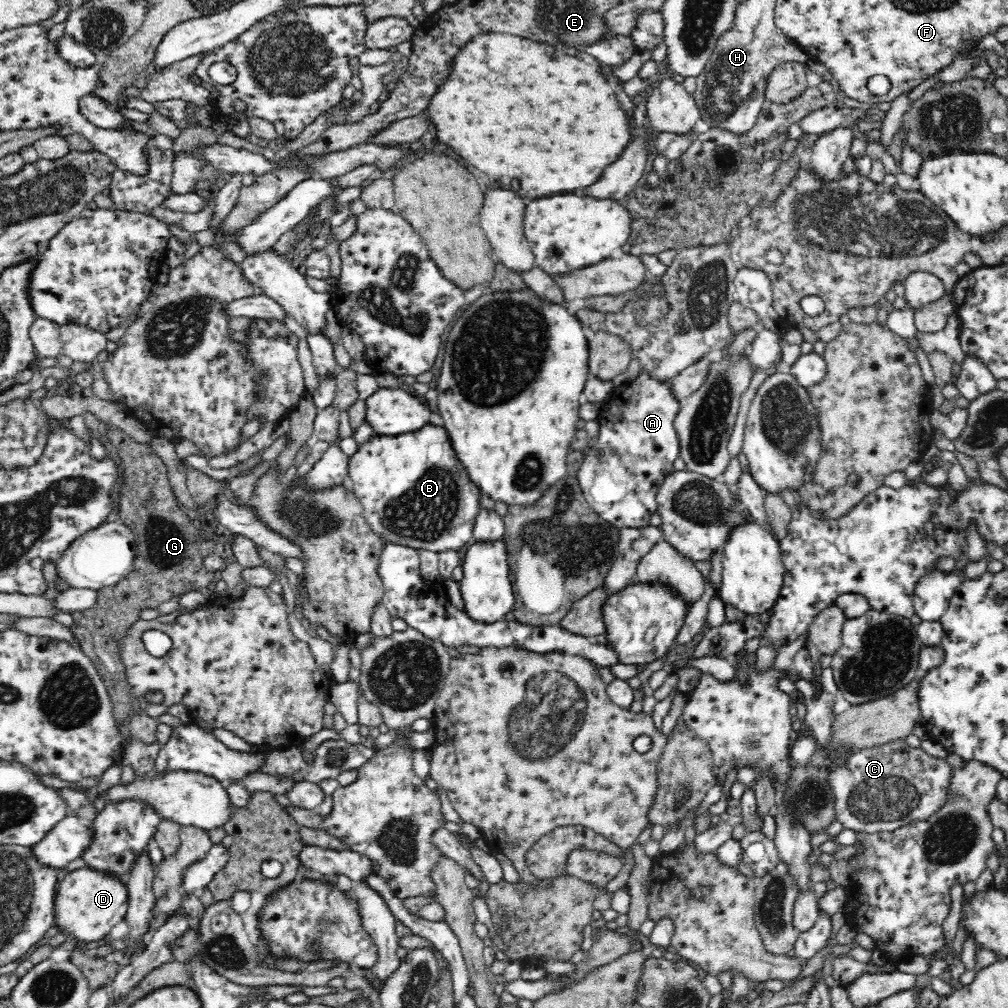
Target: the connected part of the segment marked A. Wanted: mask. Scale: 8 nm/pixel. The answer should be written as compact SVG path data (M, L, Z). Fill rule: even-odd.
M640 372L633 382L614 387L609 398L601 404L597 418L597 442L584 451L584 462L578 470L579 484L586 502L597 512L601 521L618 529L650 526L650 518L658 508L656 494L674 470L672 463L679 457L678 433L673 425L679 410L680 403L671 393L668 381L656 382L644 372Z

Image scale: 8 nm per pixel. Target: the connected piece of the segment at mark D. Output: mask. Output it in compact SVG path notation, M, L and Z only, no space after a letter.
M83 867L66 873L59 883L56 893L55 922L59 937L70 934L77 941L95 945L102 942L118 922L123 920L128 910L128 885L116 873Z

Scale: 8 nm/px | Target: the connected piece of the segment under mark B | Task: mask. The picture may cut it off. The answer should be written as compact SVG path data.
M427 424L416 432L395 437L375 434L350 456L348 470L349 487L362 503L363 515L371 529L386 542L443 553L460 550L472 538L482 494L454 456L444 427Z

